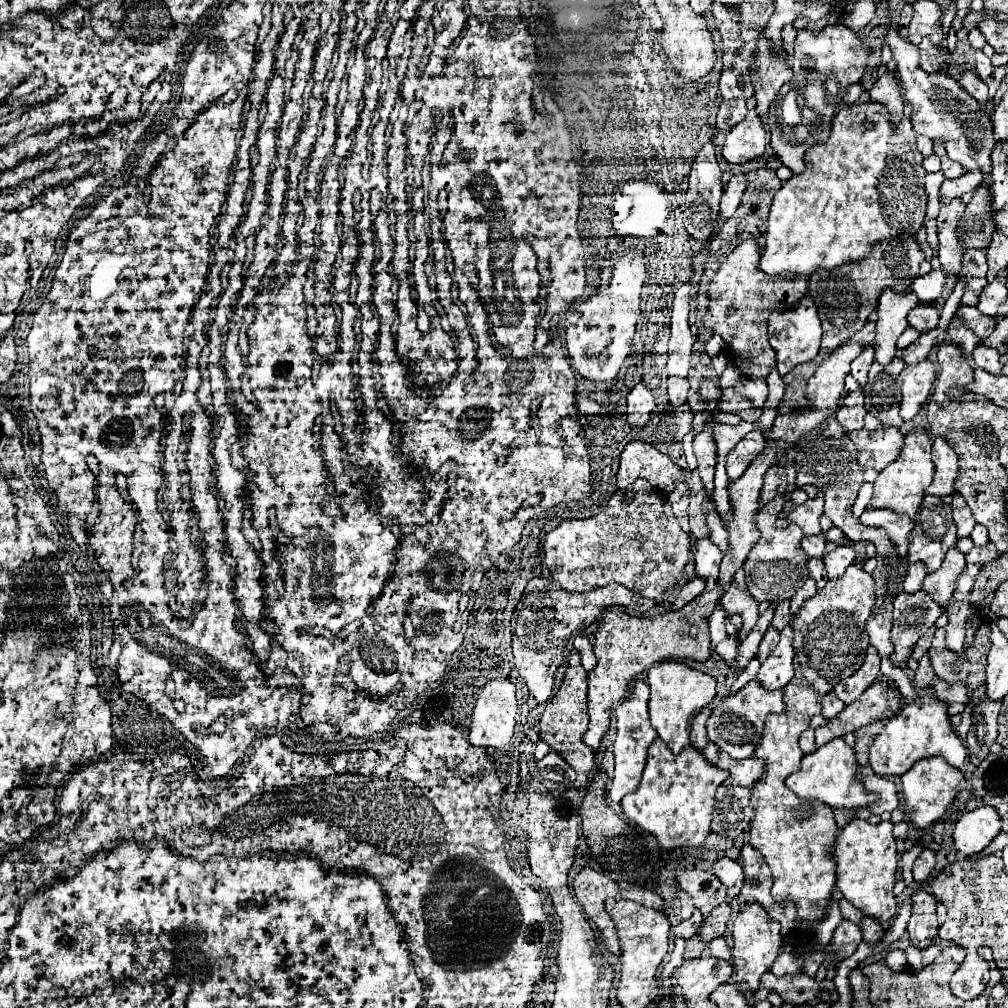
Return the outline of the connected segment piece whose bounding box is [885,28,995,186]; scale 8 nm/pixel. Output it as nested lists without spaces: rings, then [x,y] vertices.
[[[889,28],[885,42],[891,46],[893,60],[897,62],[897,74],[901,76],[901,88],[905,102],[913,106],[911,120],[917,134],[929,138],[939,138],[945,144],[947,154],[963,164],[967,170],[981,170],[985,174],[985,184],[989,186],[991,174],[991,152],[995,146],[993,126],[985,114],[985,108],[973,100],[955,78],[945,74],[927,74],[919,66],[919,48],[909,44],[899,36],[895,28]]]

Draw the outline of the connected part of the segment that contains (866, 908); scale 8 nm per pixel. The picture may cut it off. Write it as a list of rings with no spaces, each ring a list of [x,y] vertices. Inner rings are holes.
[[[853,818],[835,842],[835,862],[837,862],[837,888],[843,898],[847,898],[855,908],[875,920],[891,920],[897,914],[897,900],[893,886],[897,882],[897,846],[891,834],[891,822],[869,824],[867,820]]]

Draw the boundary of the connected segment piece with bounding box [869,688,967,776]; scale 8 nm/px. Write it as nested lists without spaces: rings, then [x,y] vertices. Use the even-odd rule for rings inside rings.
[[[929,688],[923,690],[915,702],[905,704],[897,712],[897,716],[889,718],[883,730],[873,738],[873,744],[869,746],[869,766],[873,768],[873,772],[879,776],[901,776],[917,760],[931,756],[943,756],[953,768],[963,768],[967,750],[961,738],[951,728],[947,706],[949,704],[939,700]]]

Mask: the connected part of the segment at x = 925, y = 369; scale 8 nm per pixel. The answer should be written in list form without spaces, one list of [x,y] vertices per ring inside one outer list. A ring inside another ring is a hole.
[[[931,360],[905,366],[905,370],[901,372],[901,380],[903,380],[901,416],[903,420],[911,420],[921,410],[921,406],[925,404],[931,392],[935,378],[937,378],[937,368]]]

